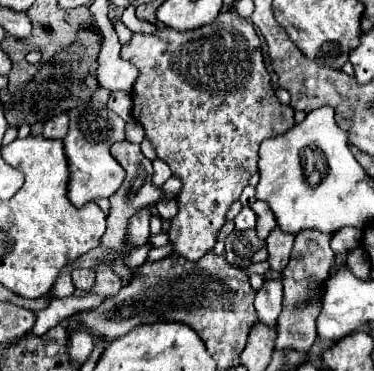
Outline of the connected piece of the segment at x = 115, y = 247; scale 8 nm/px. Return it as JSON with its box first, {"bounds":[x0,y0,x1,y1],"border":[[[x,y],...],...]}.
{"bounds":[92,142,166,280],"border":[[[118,142],[114,144],[114,148],[110,150],[112,156],[118,160],[118,164],[126,170],[126,180],[124,184],[114,192],[114,196],[110,196],[110,204],[112,204],[112,210],[108,214],[108,228],[106,228],[106,234],[100,238],[100,246],[106,250],[106,252],[112,252],[116,254],[114,260],[96,260],[92,270],[96,270],[98,266],[110,266],[114,274],[118,274],[122,280],[128,280],[132,278],[134,270],[126,264],[126,258],[130,256],[130,252],[136,248],[136,246],[128,246],[126,244],[126,232],[128,232],[128,224],[130,224],[130,218],[134,214],[138,214],[146,204],[154,204],[154,202],[160,202],[160,198],[166,198],[166,194],[152,184],[152,162],[148,158],[144,158],[144,154],[140,152],[140,146],[136,144],[130,144],[130,142]]]}

